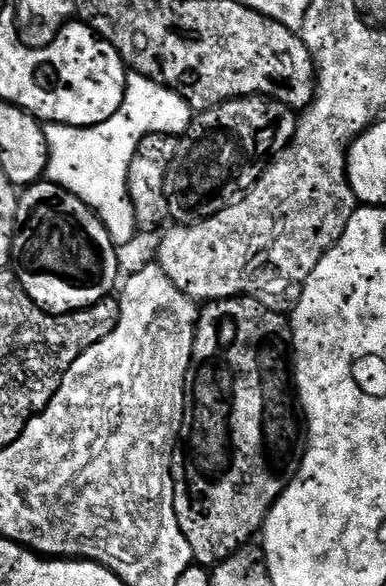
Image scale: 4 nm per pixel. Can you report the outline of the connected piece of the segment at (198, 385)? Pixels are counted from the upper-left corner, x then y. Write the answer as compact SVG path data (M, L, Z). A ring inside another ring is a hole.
M226 297L223 301L209 301L200 308L199 321L195 324L195 342L193 343L193 355L191 356L191 372L187 375L187 408L183 415L183 425L179 429L179 443L175 451L175 458L171 461L171 474L175 480L175 510L177 511L177 523L181 527L181 531L185 535L185 539L189 539L189 547L191 548L191 556L194 564L204 567L214 567L223 562L229 555L233 555L239 550L241 545L246 545L252 540L251 537L260 532L263 528L263 521L269 515L269 511L273 507L273 503L277 503L277 499L285 491L285 487L297 475L300 463L303 462L303 456L307 450L307 423L303 416L303 407L299 404L299 394L293 380L293 350L291 348L291 323L290 320L280 310L270 309L259 302L258 297Z

